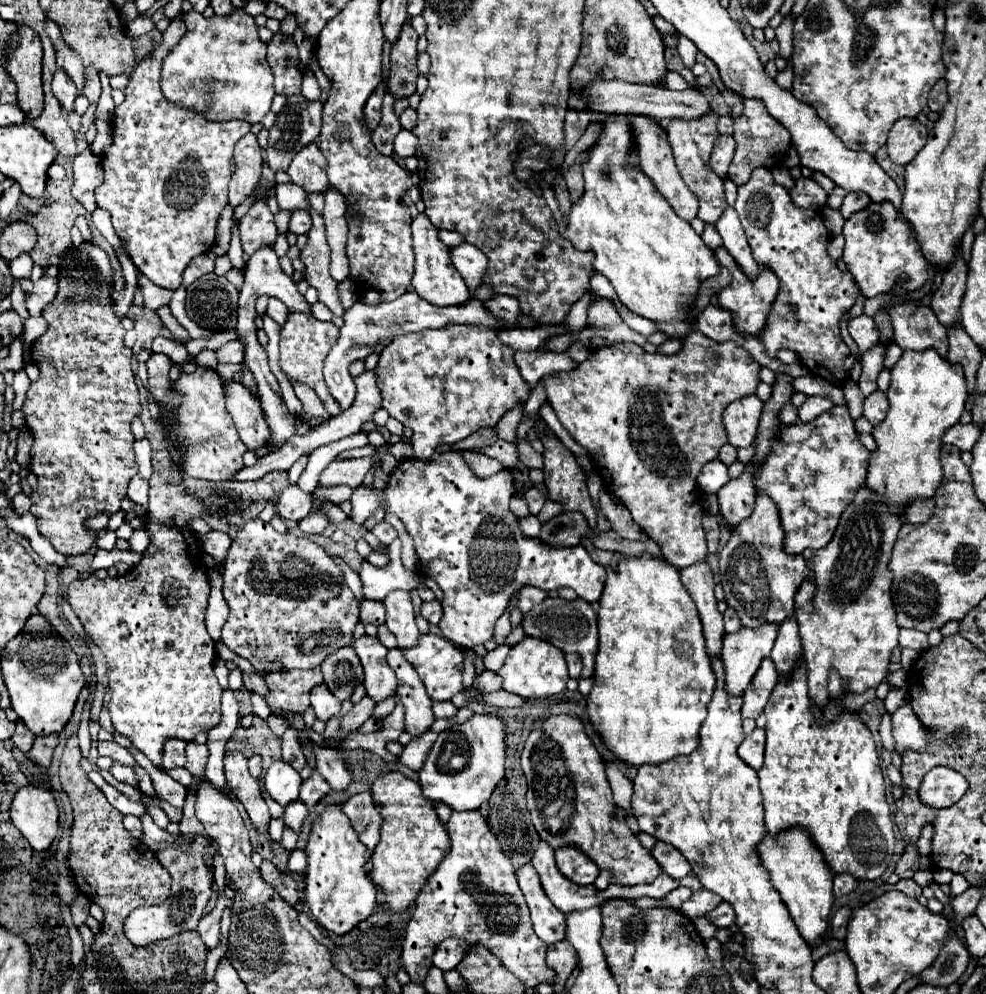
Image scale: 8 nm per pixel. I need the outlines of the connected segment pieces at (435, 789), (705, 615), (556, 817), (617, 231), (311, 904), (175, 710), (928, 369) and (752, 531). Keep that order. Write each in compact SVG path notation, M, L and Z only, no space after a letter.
M474 713L468 721L456 723L438 733L438 739L420 771L424 797L446 803L448 807L460 811L480 809L480 805L492 795L494 787L504 777L506 735L506 721L494 713Z
M694 329L683 342L682 354L648 355L636 343L616 341L608 347L604 345L592 349L590 357L578 367L570 371L558 371L540 379L560 423L564 425L564 429L568 429L574 441L590 453L598 471L604 477L604 485L608 487L608 491L616 499L620 499L622 505L626 505L636 525L654 541L658 541L666 561L670 561L678 569L686 567L680 571L680 579L700 611L710 657L718 655L722 649L724 623L722 613L716 609L716 583L712 571L708 563L702 561L708 549L700 521L704 509L700 505L698 491L694 491L696 477L702 465L716 459L720 447L726 443L726 431L722 423L724 409L732 401L756 393L756 385L760 381L758 373L760 365L746 349L732 343L716 343Z
M552 715L544 719L542 727L538 731L532 731L526 739L524 751L522 751L522 771L528 781L528 811L532 815L532 823L538 831L538 835L548 841L554 849L560 845L578 845L590 859L596 861L598 869L610 869L612 871L612 883L618 885L638 885L638 883L652 883L660 873L660 865L652 859L650 851L636 843L626 843L626 839L632 839L632 831L628 827L620 827L616 821L612 809L612 791L604 773L604 763L600 753L596 751L592 739L588 737L584 723L576 715Z
M606 115L598 139L588 149L588 161L582 163L584 193L572 203L566 217L568 221L564 221L554 187L544 183L540 173L532 173L532 179L540 181L542 195L548 201L560 233L564 233L576 249L596 255L594 269L612 283L618 299L632 313L658 321L660 331L666 335L684 339L692 299L704 279L720 273L720 265L714 251L694 233L688 221L672 211L668 199L656 189L648 175L630 163L632 149L632 129L626 115Z
M326 805L314 819L310 837L306 843L306 887L304 901L320 927L336 935L348 933L360 921L364 921L376 907L376 887L366 879L366 845L358 839L350 819L342 813L342 805Z
M178 461L172 463L172 473L178 473L178 483L160 477L156 471L150 479L150 501L144 519L150 545L142 553L140 563L124 575L98 579L90 573L84 579L74 579L68 587L68 601L74 613L108 663L106 697L112 725L116 731L130 737L134 747L140 749L156 767L162 767L160 753L168 737L192 741L200 731L212 729L220 723L220 697L224 693L214 675L216 647L204 623L210 595L208 571L202 561L200 541L190 529L190 521L202 517L208 511L208 505L200 497L186 493L184 471Z
M906 349L890 369L890 375L892 381L886 391L890 409L882 425L874 427L872 433L878 449L870 457L866 485L880 491L888 505L892 505L892 511L902 515L908 501L932 497L942 481L940 437L944 429L958 423L968 399L968 381L962 365L950 363L936 349Z
M764 493L756 495L754 513L734 527L720 551L720 577L726 603L736 609L744 627L758 627L768 621L780 625L794 613L794 595L808 575L812 577L812 571L804 557L784 551L784 529L776 503Z

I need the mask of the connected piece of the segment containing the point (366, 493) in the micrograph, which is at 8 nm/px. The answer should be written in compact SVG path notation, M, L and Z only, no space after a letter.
M360 485L360 487L354 489L354 493L350 497L350 503L352 503L351 519L355 523L363 524L380 505L378 489Z

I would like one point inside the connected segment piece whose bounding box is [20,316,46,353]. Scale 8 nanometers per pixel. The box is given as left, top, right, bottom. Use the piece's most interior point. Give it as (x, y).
(33, 327)

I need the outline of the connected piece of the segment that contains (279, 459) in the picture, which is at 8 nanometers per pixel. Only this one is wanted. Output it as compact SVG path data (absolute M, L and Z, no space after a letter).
M364 371L364 373L360 373L358 377L354 377L354 381L356 381L356 399L354 399L354 403L352 403L346 411L342 411L340 415L328 419L326 423L320 423L320 425L316 425L316 427L310 427L310 431L308 431L306 435L296 435L296 437L292 437L292 441L288 441L288 445L286 445L282 451L276 451L274 455L272 455L272 453L264 455L254 467L244 467L244 469L240 469L238 475L236 475L236 479L238 479L238 481L244 481L244 479L246 479L246 481L252 481L252 479L260 479L262 475L266 475L268 471L274 471L274 469L284 469L284 471L288 471L294 461L298 461L302 455L312 453L316 447L328 445L328 443L332 443L332 441L340 441L342 437L348 437L348 435L352 435L352 433L358 433L358 431L362 429L362 425L368 423L368 421L372 421L372 415L382 407L382 395L380 395L380 389L376 387L376 371Z

